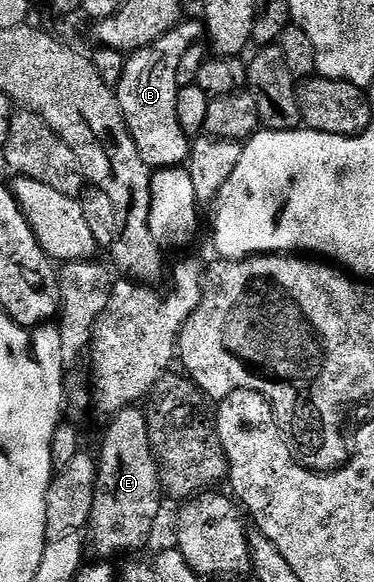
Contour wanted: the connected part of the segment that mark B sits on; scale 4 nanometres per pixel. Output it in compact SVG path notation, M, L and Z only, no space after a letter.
M182 31L165 33L155 45L149 45L147 49L138 50L142 57L135 53L129 54L124 63L129 65L130 69L121 66L120 73L126 76L126 81L120 77L117 78L116 92L120 107L126 105L126 112L123 113L126 120L128 131L140 151L140 159L150 166L151 170L171 169L174 166L185 166L190 159L191 138L186 136L186 132L180 127L180 119L176 115L176 103L178 102L178 90L180 80L178 81L178 64L182 61L182 48L186 45L186 37Z

